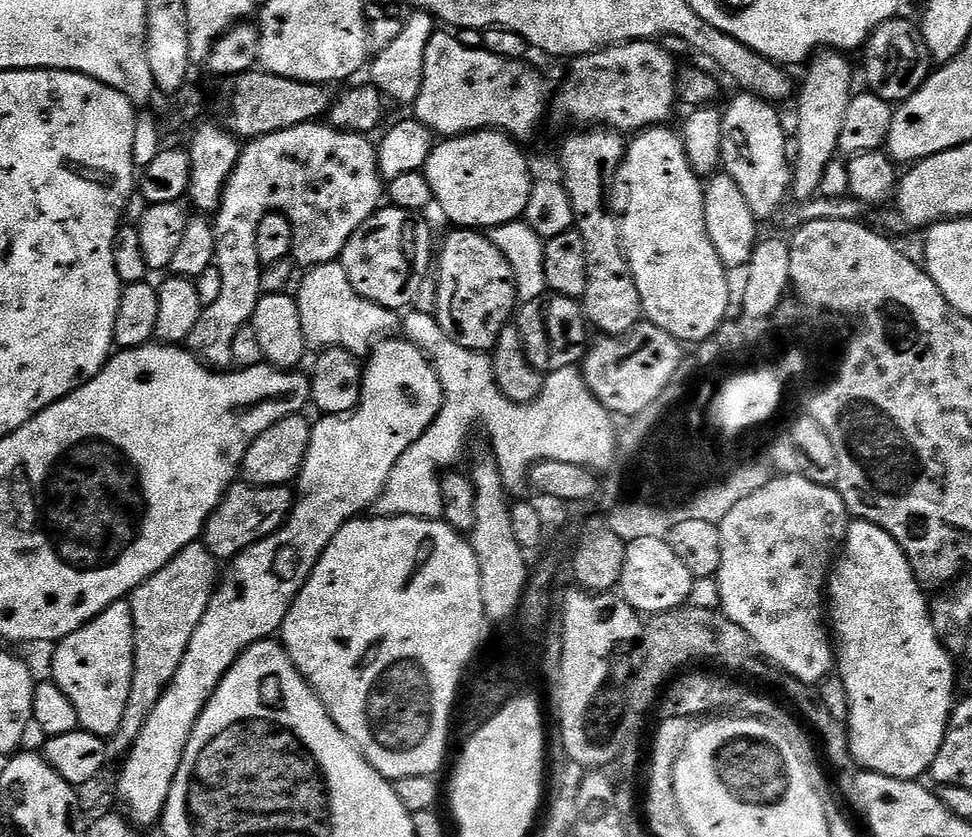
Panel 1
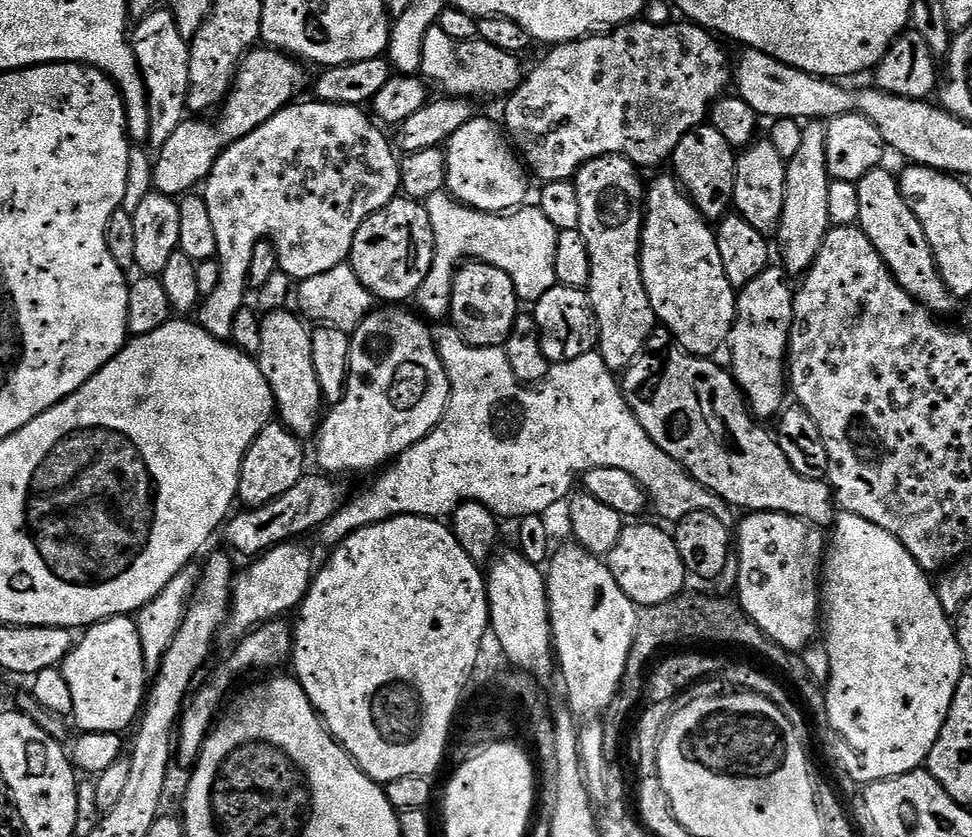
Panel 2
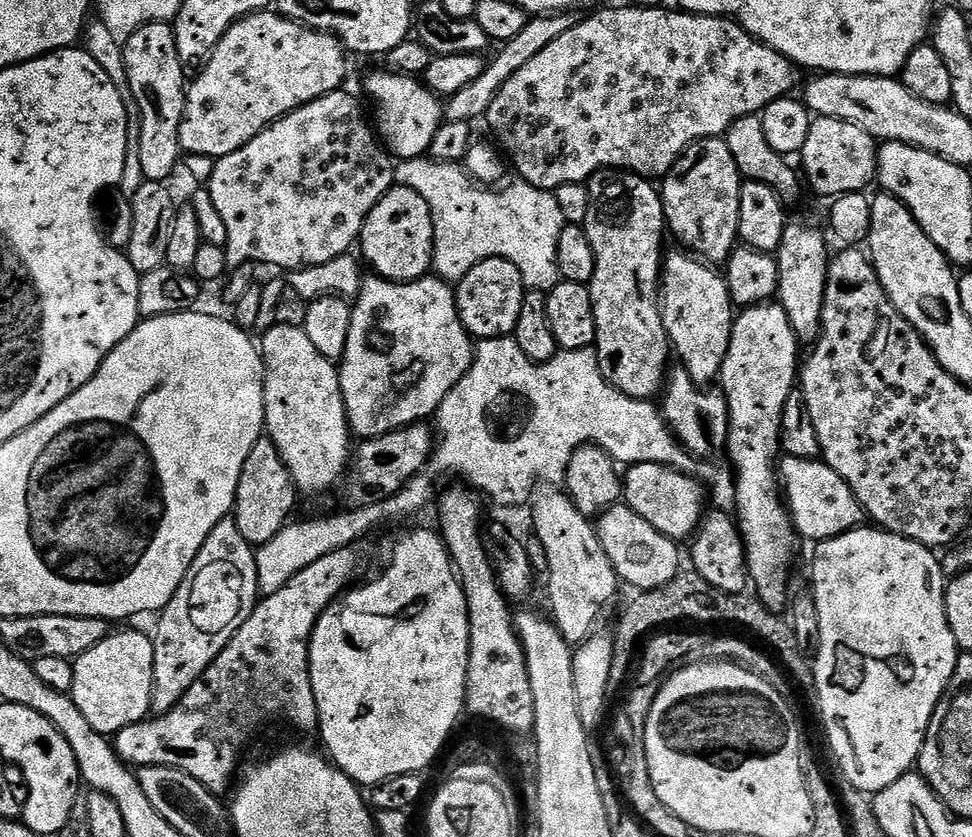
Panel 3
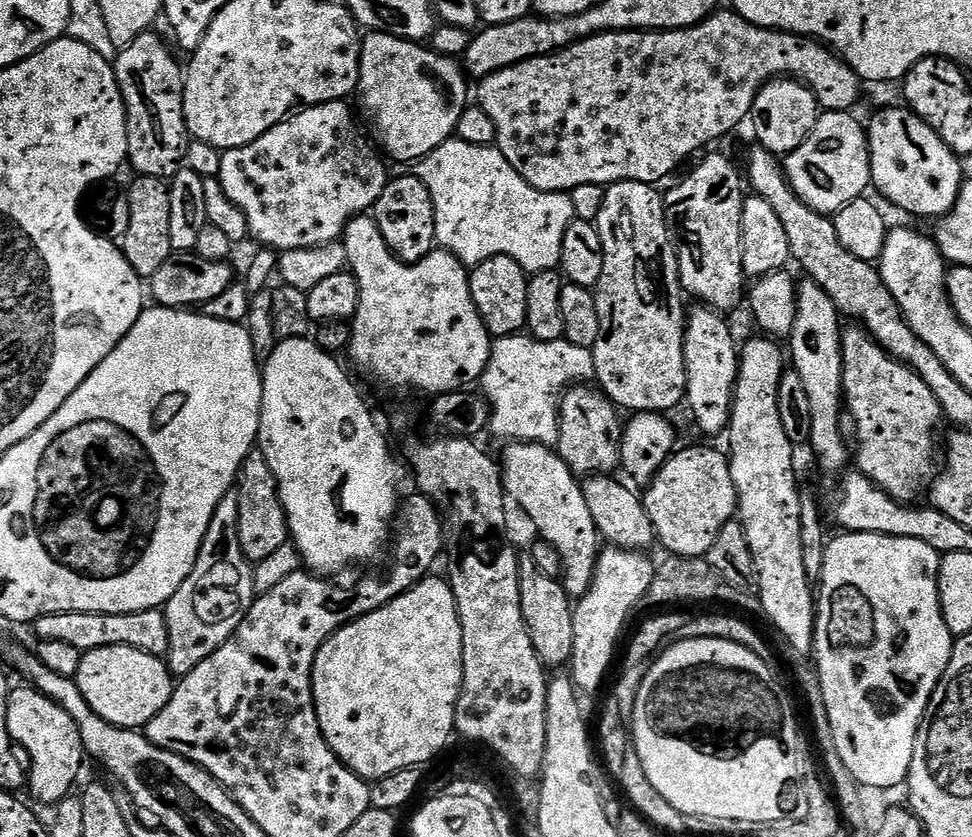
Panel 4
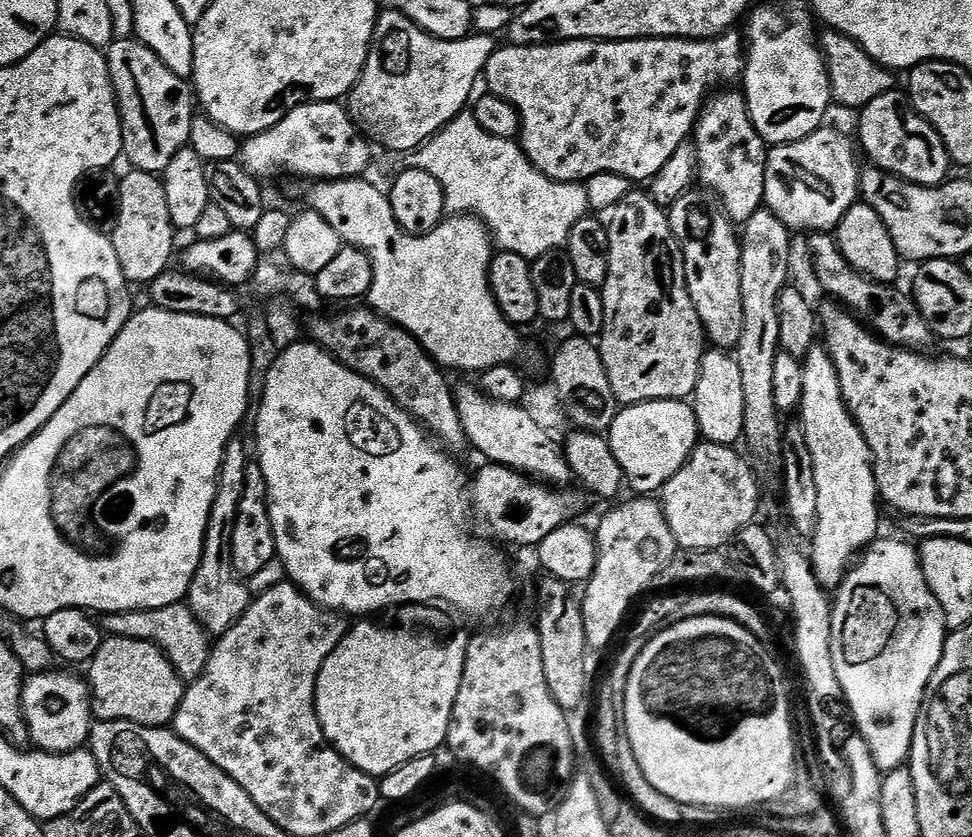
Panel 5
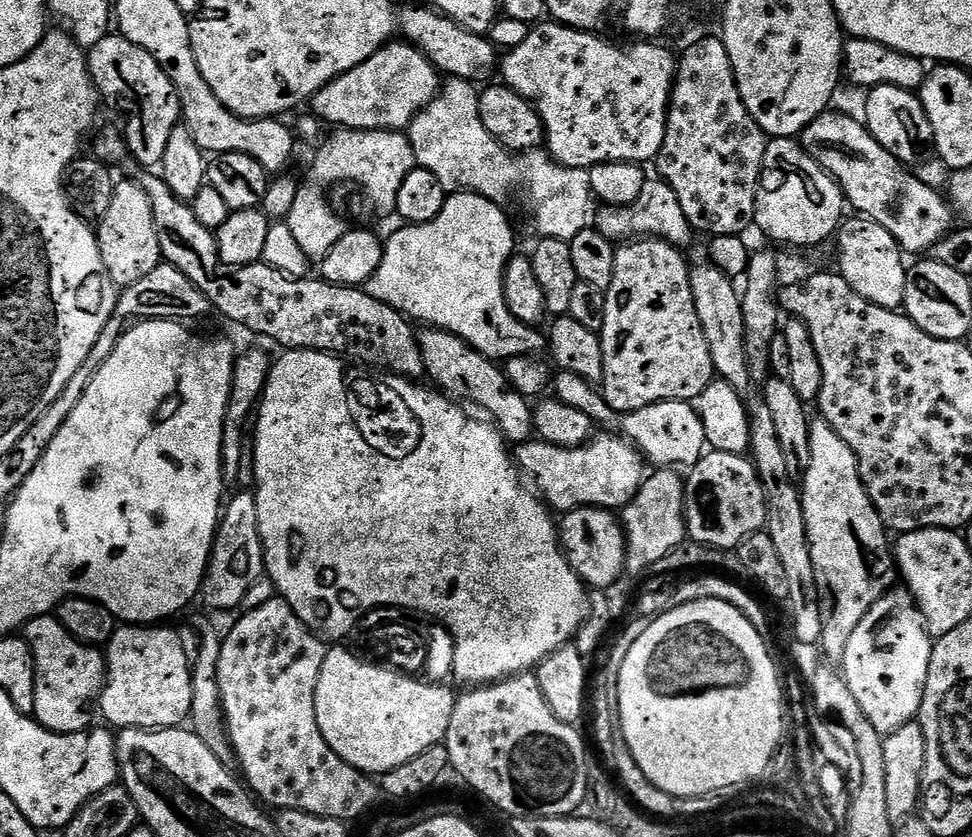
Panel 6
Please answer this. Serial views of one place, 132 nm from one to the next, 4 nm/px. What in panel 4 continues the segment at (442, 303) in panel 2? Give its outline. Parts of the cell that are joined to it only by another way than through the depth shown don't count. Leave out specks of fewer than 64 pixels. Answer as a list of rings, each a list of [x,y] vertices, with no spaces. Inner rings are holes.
[[[451,138],[413,163],[410,172],[421,180],[426,190],[430,190],[436,215],[436,244],[443,251],[453,252],[466,266],[481,264],[486,258],[509,256],[529,274],[559,269],[562,238],[574,219],[572,197],[530,186],[530,182],[506,162],[499,148],[491,144],[474,146],[465,140]]]

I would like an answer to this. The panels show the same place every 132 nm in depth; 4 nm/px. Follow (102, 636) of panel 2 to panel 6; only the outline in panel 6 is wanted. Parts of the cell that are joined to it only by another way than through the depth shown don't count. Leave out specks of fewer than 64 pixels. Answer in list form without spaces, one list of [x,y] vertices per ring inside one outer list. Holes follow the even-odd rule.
[[[120,626],[106,645],[106,683],[100,695],[99,715],[109,720],[113,729],[178,728],[192,714],[192,669],[190,652],[184,649],[180,636],[168,626]]]

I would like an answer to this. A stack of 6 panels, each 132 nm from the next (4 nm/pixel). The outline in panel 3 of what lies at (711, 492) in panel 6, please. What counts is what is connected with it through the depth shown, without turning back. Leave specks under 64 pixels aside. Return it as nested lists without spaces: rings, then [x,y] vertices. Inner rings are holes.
[[[654,462],[631,465],[623,473],[622,500],[631,506],[634,514],[642,514],[642,518],[646,518],[654,530],[677,542],[687,541],[695,533],[706,511],[706,492],[700,481],[682,474],[676,468]]]

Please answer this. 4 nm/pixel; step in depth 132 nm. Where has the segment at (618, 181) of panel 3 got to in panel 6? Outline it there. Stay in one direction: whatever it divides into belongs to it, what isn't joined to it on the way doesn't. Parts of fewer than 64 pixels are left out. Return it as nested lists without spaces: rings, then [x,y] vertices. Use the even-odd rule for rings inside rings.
[[[651,238],[634,240],[616,249],[614,282],[606,293],[606,318],[598,335],[604,359],[604,401],[621,414],[667,400],[699,401],[702,390],[714,378],[710,346],[706,346],[706,334],[702,334],[702,322],[698,322],[698,310],[694,310],[690,266],[681,255],[677,247]]]

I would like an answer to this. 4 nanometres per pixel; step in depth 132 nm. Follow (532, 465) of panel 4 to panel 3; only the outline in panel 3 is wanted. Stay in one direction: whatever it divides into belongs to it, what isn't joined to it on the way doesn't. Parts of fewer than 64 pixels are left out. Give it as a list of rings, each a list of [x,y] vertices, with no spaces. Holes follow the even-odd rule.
[[[563,491],[549,492],[552,492],[549,496],[541,495],[531,505],[532,528],[536,531],[533,532],[535,539],[540,540],[546,549],[551,619],[569,644],[579,646],[597,631],[596,623],[600,615],[611,606],[616,596],[618,577],[610,566],[610,558],[606,558],[602,550],[602,542],[598,542],[593,521],[582,515],[578,506],[574,506],[574,502]]]

